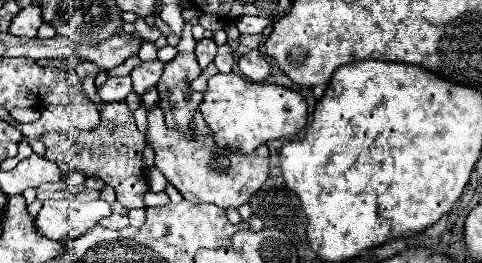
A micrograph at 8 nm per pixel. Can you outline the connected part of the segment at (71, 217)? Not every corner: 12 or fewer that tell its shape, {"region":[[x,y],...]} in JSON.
{"region":[[102,199],[44,201],[36,227],[54,241],[90,231],[110,205]]}

